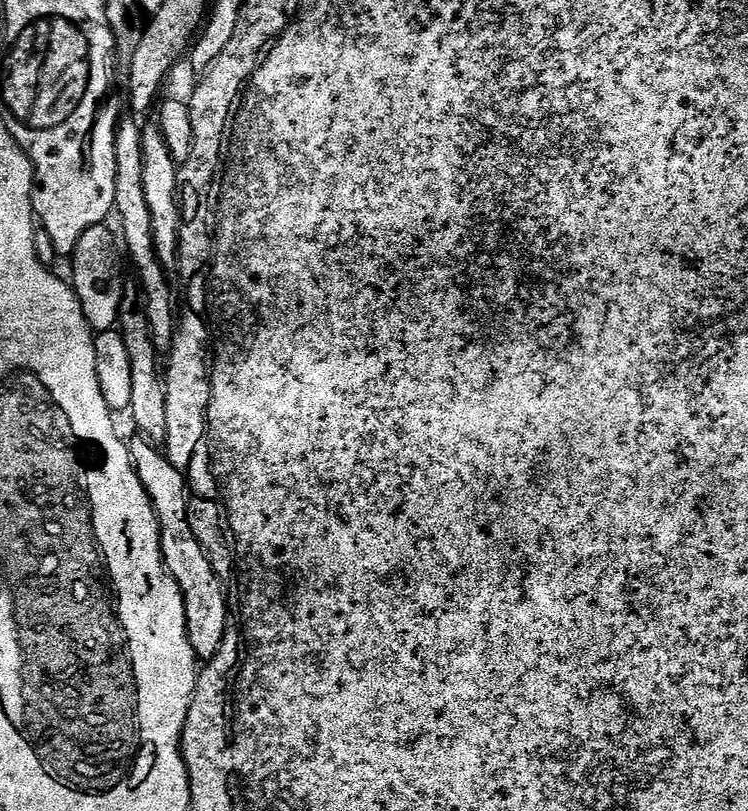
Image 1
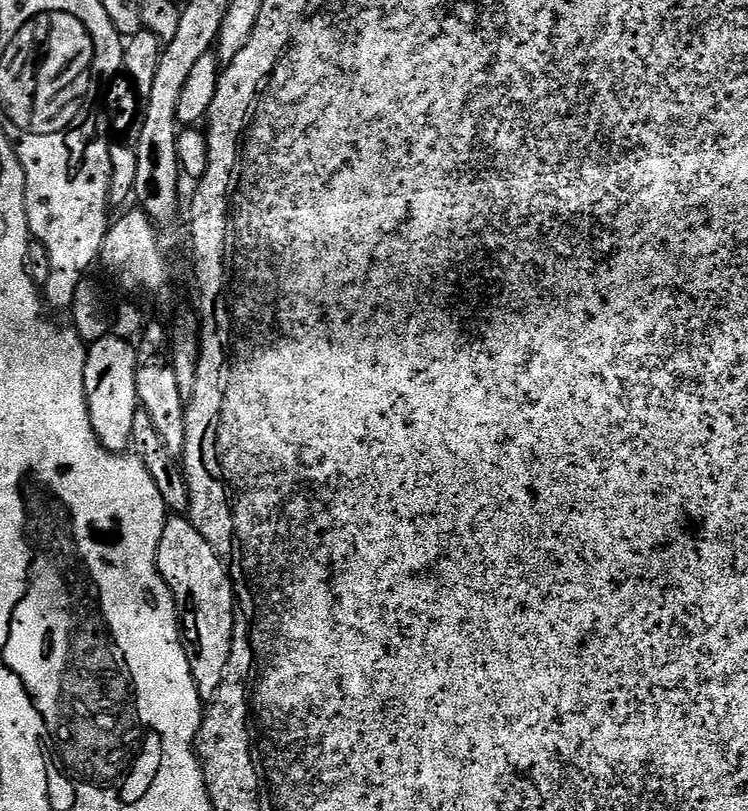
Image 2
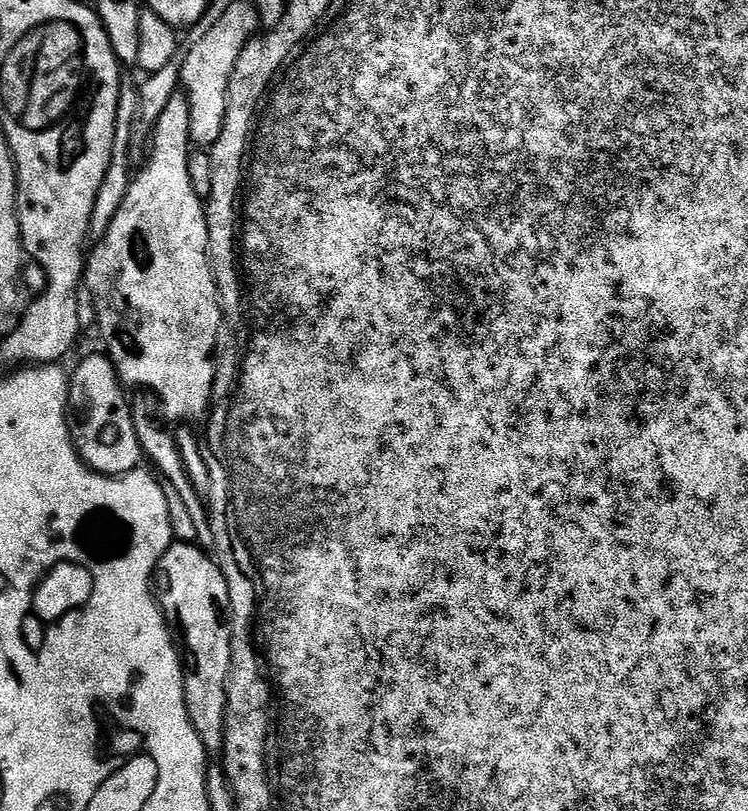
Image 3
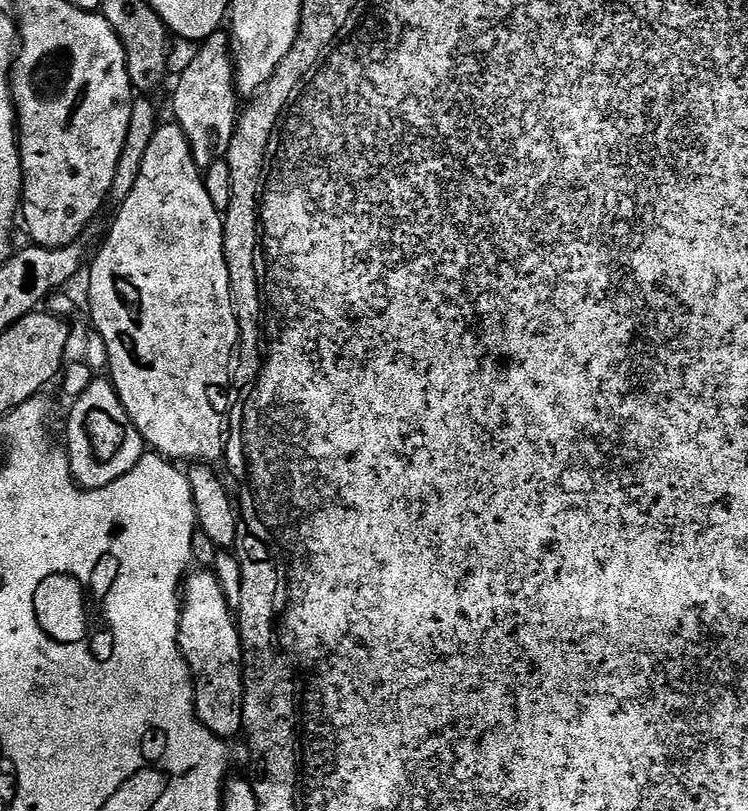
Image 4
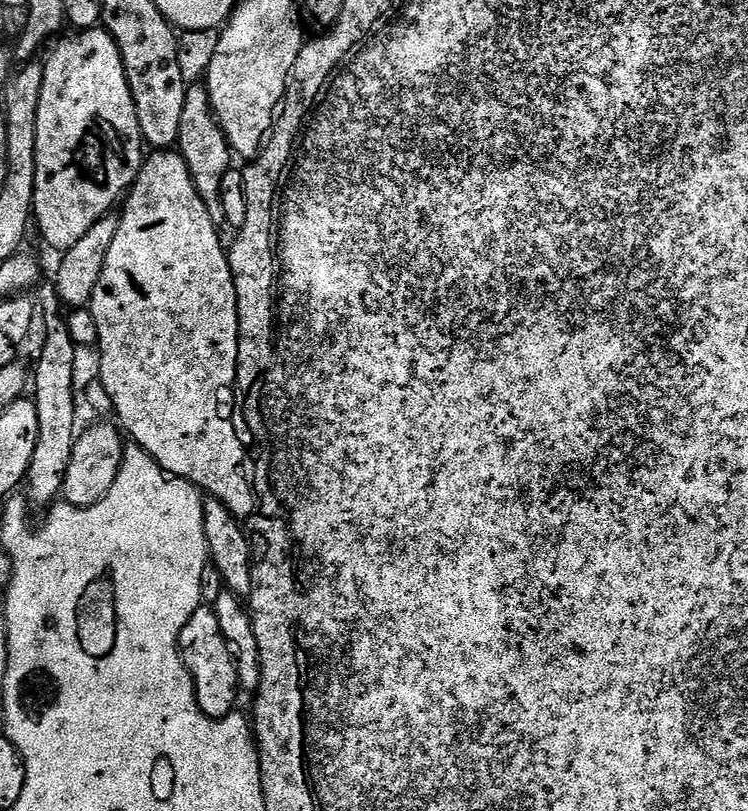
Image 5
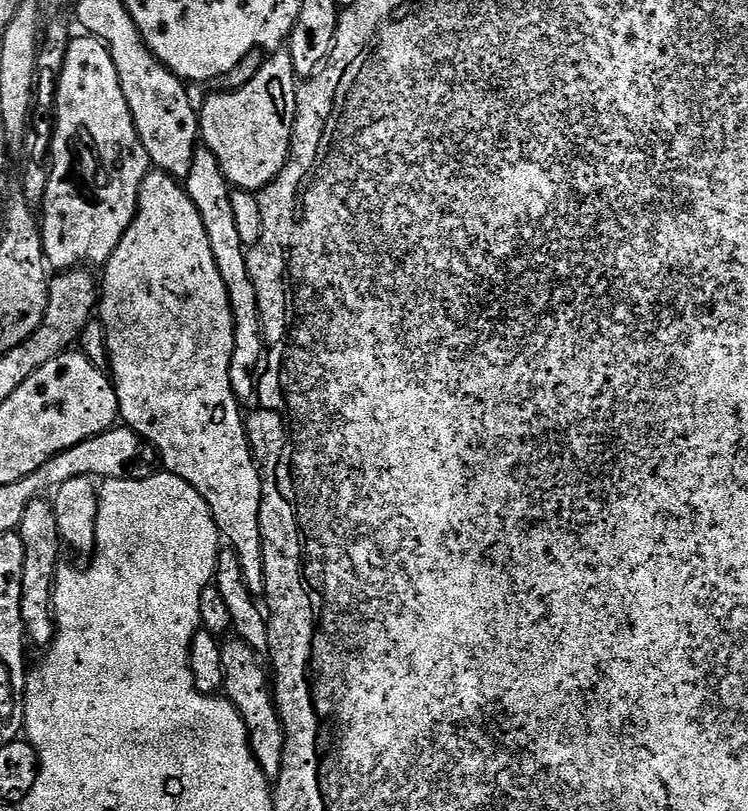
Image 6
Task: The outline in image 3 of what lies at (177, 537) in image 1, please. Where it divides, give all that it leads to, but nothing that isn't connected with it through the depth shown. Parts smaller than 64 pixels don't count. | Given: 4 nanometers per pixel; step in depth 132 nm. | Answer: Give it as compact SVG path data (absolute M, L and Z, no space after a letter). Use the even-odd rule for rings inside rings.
M174 542L166 550L166 554L160 560L159 571L164 572L164 600L162 596L162 611L164 619L178 633L179 643L182 645L182 663L184 670L184 693L186 694L186 710L190 714L190 722L194 722L194 730L198 730L198 738L202 738L205 748L208 749L208 755L212 758L223 757L224 739L227 736L227 710L228 710L228 675L232 669L232 603L230 602L230 590L228 589L228 579L222 574L219 563L215 559L212 560L205 549L196 544L185 544L183 542Z

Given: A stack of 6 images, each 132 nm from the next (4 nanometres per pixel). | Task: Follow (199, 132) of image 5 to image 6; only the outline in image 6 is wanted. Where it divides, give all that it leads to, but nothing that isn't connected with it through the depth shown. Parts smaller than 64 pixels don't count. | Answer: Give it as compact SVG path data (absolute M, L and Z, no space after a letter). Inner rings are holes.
M197 151L196 161L189 174L186 187L194 206L202 214L202 222L206 226L206 234L210 238L210 246L214 250L214 258L218 262L218 270L228 287L232 313L236 319L236 349L232 355L232 386L237 397L244 398L254 388L254 373L261 367L262 357L266 352L264 325L260 322L260 306L256 297L256 286L248 268L248 252L238 234L234 208L231 205L233 189L224 171L220 169L218 158L210 151Z

